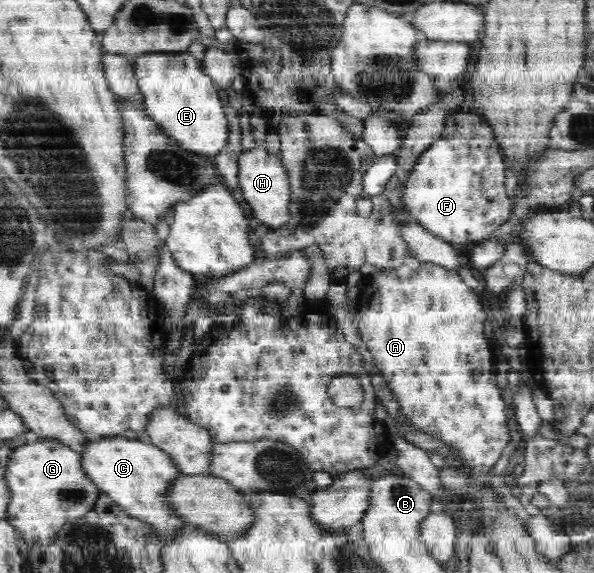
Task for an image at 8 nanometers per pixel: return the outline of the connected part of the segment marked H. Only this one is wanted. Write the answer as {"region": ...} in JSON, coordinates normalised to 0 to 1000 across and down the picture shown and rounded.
{"region":[[[446,244],[428,262],[412,265],[404,276],[404,330],[407,342],[421,356],[424,377],[458,400],[483,391],[492,379],[492,328],[485,293],[470,269],[453,269]]]}

